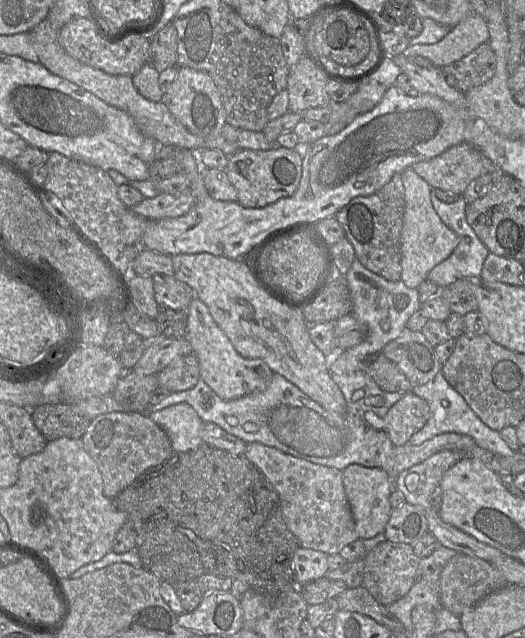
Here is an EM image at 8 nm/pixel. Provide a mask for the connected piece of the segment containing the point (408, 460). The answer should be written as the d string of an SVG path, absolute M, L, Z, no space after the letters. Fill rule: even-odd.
M454 432L442 433L420 445L406 443L402 446L395 446L382 469L391 479L395 479L403 471L423 462L440 451L466 451L475 445L474 439L470 436Z

